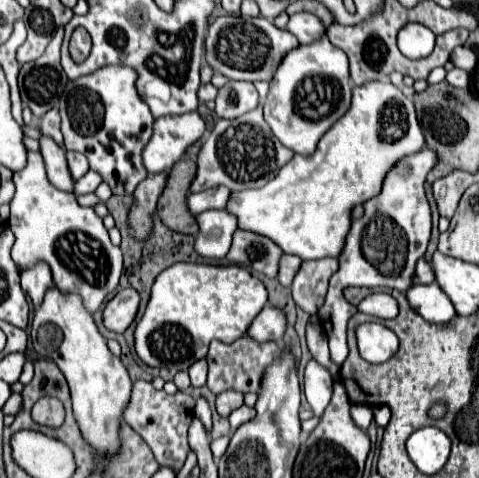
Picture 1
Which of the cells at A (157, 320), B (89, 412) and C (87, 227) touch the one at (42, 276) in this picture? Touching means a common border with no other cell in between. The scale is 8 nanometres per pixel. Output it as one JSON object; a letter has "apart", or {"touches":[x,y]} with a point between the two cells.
{"A":"apart","B":{"touches":[43,296]},"C":{"touches":[47,264]}}

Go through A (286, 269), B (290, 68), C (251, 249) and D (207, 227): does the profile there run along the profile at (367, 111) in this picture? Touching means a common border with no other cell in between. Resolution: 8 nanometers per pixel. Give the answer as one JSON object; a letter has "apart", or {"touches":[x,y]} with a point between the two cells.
{"A":{"touches":[295,254]},"B":{"touches":[328,128]},"C":{"touches":[265,236]},"D":{"touches":[234,215]}}

